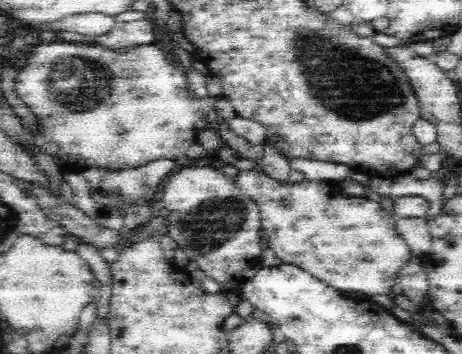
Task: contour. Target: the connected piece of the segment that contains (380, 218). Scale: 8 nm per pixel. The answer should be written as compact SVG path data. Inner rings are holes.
M253 170L251 171L240 171L239 175L235 178L234 183L237 185L245 195L249 196L260 209L260 226L262 233L265 233L267 239L269 240L269 246L275 255L281 259L282 263L291 264L307 273L313 275L333 287L333 289L339 290L343 293L362 293L366 296L372 295L387 295L389 291L395 287L396 279L398 278L398 273L402 268L403 264L406 264L413 255L409 251L409 246L398 236L398 233L395 231L398 218L395 217L395 214L392 211L387 211L381 208L381 204L375 202L375 200L370 200L367 197L351 197L343 193L343 195L334 195L331 193L331 183L330 182L318 182L314 180L303 180L300 183L292 182L277 182L273 178L269 178L265 173L257 173Z

